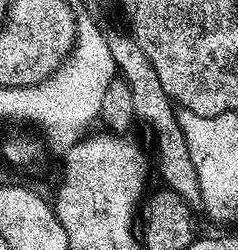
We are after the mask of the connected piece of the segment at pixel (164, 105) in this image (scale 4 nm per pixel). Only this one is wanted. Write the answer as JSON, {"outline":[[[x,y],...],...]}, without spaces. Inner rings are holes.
{"outline":[[[111,30],[105,31],[106,47],[110,49],[110,58],[114,58],[116,71],[130,86],[130,95],[136,115],[140,120],[144,119],[156,134],[156,160],[160,163],[160,176],[163,183],[177,192],[188,204],[193,206],[200,204],[200,187],[198,186],[198,174],[194,162],[190,158],[190,150],[186,146],[186,138],[180,129],[180,118],[171,98],[162,90],[162,82],[158,73],[154,71],[154,65],[150,58],[146,58],[146,50],[138,46],[138,42],[130,34],[124,34],[121,40]]]}

